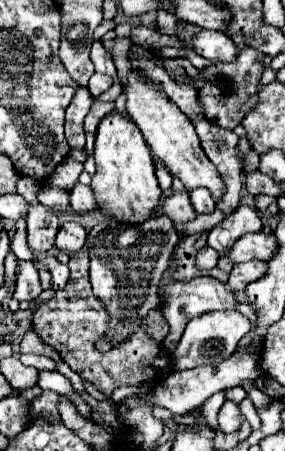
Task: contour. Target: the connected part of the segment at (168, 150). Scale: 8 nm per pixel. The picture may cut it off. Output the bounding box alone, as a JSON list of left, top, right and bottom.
[126,70,226,204]

